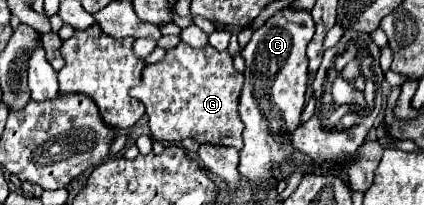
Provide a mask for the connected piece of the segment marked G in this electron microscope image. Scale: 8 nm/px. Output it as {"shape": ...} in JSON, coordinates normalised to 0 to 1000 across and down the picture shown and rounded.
{"shape":[[[422,205],[413,234],[394,244],[389,283],[370,312],[347,312],[333,351],[333,400],[309,429],[309,468],[333,488],[347,527],[356,663],[375,693],[427,693],[432,673],[460,673],[469,702],[493,693],[507,712],[550,712],[559,732],[573,722],[573,600],[564,595],[559,546],[564,449],[573,420],[573,361],[550,332],[550,293],[540,254],[517,254],[498,224],[450,234],[436,205]]]}

